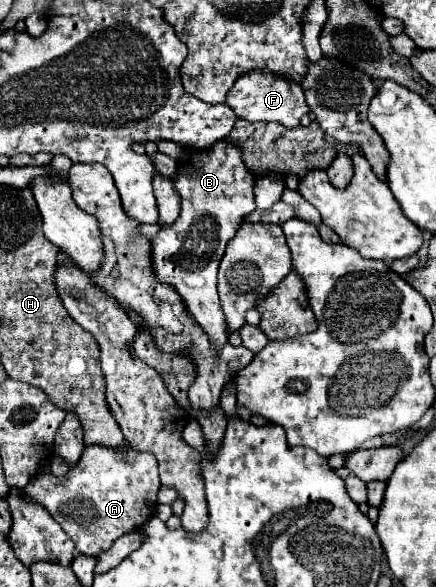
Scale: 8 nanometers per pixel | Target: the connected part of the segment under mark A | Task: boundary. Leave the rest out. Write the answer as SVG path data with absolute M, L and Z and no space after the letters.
M88 445L76 463L64 477L44 475L26 485L26 499L42 503L48 513L60 523L66 535L76 543L76 549L84 555L104 553L124 533L136 531L158 507L158 463L150 453L132 451L122 457L118 449L106 449L106 445Z

